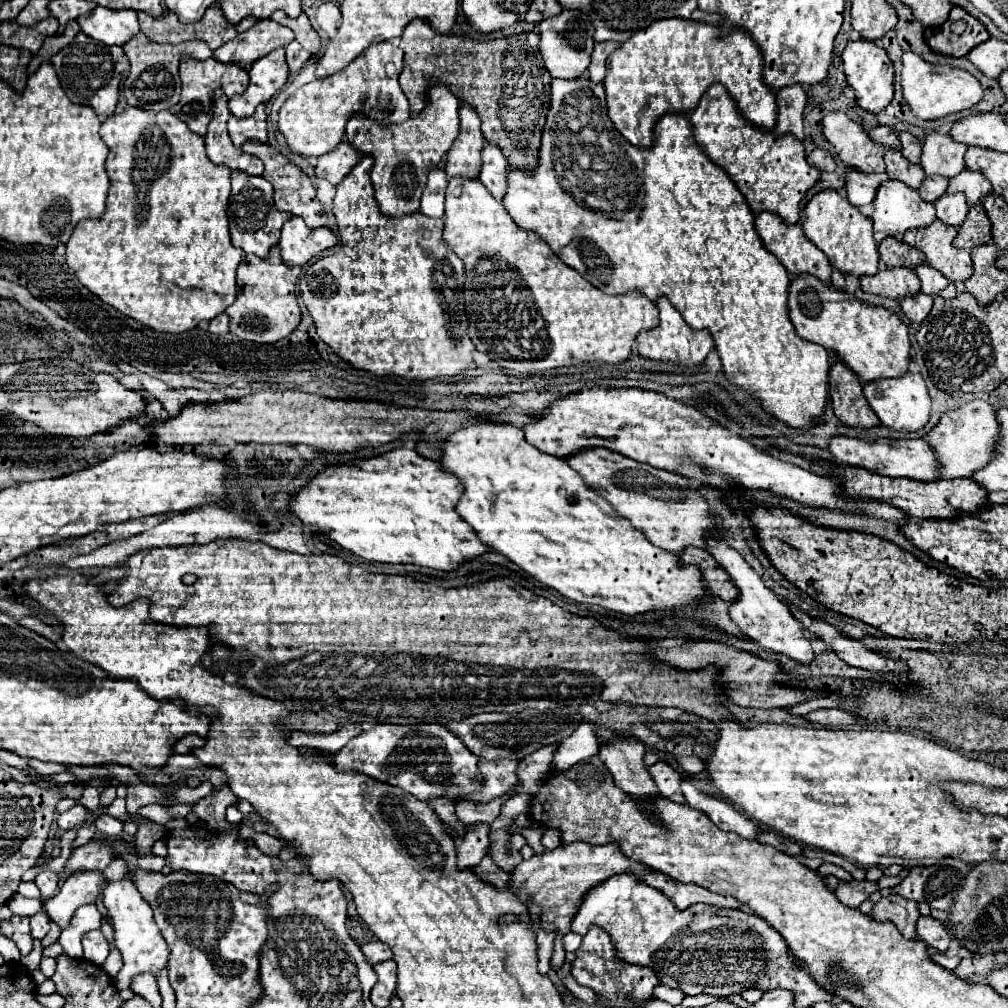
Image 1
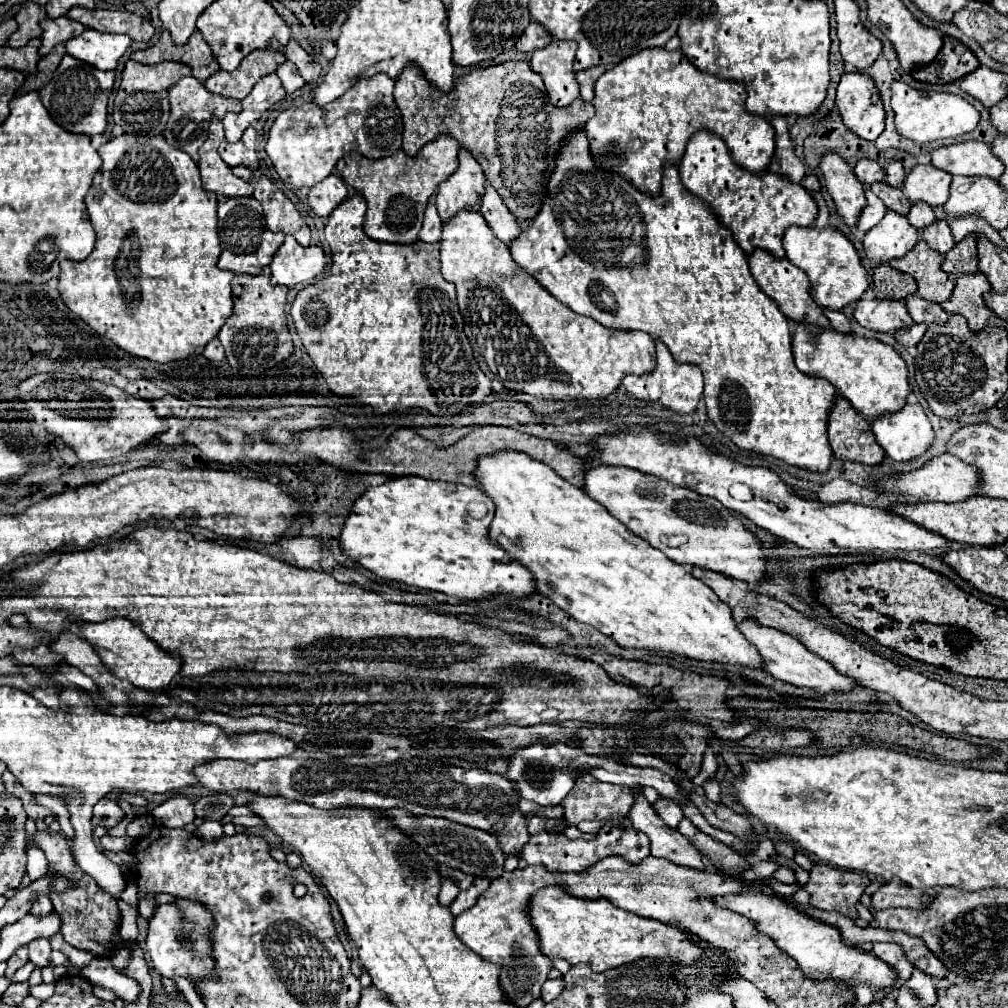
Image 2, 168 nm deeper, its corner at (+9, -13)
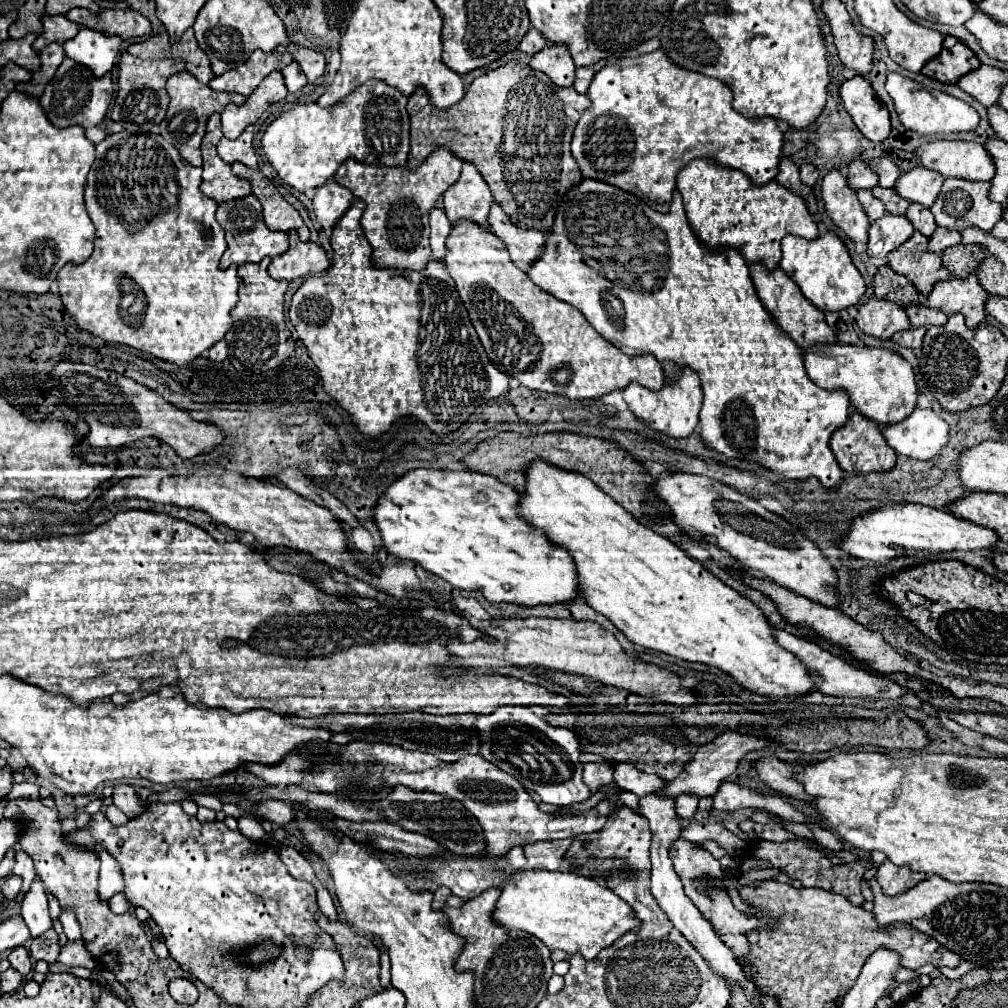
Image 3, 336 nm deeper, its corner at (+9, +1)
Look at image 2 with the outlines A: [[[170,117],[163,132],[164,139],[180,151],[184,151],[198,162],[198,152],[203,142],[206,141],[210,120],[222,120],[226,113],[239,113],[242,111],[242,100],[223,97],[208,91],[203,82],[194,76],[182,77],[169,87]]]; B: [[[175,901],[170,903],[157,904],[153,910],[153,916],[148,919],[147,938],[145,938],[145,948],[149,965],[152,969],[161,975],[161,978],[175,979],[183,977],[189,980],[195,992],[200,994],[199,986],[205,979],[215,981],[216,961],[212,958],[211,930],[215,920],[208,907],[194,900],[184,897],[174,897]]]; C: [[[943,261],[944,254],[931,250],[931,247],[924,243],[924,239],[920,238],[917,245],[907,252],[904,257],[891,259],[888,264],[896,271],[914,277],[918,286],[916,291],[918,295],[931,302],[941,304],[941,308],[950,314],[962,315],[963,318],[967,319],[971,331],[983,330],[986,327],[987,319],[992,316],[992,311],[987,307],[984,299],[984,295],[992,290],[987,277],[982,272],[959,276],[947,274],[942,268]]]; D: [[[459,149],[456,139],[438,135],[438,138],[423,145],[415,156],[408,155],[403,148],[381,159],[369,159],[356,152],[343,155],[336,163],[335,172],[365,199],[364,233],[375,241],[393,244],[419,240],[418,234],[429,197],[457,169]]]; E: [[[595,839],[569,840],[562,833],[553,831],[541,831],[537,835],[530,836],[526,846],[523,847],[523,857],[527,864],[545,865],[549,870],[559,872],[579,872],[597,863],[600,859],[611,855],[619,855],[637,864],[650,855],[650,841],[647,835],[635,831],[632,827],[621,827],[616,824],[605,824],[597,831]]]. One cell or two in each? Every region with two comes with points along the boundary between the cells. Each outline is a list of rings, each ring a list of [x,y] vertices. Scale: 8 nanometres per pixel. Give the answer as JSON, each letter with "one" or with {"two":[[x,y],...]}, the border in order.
{"A":"one","B":"one","C":{"two":[[956,276],[955,285],[950,297],[941,304]]},"D":"one","E":"one"}

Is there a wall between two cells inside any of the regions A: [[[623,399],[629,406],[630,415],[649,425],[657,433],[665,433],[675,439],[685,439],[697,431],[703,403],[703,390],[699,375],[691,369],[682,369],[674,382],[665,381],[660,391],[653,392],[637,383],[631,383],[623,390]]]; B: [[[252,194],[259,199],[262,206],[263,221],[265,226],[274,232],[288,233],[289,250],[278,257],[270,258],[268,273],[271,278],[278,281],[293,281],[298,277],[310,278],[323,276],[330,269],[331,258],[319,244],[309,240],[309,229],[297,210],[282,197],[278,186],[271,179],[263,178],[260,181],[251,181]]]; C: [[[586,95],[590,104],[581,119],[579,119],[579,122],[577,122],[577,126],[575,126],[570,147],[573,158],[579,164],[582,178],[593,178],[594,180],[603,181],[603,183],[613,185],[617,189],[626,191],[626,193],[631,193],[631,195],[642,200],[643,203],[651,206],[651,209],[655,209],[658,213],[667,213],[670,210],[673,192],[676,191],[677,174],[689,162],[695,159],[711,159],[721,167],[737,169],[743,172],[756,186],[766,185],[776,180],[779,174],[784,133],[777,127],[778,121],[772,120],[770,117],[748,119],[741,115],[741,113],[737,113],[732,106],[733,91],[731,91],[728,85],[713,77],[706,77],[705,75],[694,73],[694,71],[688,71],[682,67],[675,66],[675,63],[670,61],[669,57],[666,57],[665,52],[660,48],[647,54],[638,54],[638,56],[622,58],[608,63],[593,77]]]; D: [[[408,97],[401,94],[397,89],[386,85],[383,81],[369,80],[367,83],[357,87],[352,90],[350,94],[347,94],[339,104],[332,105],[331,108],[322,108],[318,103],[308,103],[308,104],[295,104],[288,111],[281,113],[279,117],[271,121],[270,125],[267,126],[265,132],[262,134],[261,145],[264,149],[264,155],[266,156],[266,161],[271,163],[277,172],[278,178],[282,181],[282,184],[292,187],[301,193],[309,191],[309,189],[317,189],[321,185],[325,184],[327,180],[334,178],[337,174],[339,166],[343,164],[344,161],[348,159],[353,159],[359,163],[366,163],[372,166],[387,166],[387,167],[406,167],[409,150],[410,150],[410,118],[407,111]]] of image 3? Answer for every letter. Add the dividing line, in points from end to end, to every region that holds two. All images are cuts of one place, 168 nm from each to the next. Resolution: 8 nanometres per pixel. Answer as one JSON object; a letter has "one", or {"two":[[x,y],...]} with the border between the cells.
{"A":"one","B":{"two":[[287,232],[293,229],[301,240],[308,240]]},"C":"one","D":"one"}

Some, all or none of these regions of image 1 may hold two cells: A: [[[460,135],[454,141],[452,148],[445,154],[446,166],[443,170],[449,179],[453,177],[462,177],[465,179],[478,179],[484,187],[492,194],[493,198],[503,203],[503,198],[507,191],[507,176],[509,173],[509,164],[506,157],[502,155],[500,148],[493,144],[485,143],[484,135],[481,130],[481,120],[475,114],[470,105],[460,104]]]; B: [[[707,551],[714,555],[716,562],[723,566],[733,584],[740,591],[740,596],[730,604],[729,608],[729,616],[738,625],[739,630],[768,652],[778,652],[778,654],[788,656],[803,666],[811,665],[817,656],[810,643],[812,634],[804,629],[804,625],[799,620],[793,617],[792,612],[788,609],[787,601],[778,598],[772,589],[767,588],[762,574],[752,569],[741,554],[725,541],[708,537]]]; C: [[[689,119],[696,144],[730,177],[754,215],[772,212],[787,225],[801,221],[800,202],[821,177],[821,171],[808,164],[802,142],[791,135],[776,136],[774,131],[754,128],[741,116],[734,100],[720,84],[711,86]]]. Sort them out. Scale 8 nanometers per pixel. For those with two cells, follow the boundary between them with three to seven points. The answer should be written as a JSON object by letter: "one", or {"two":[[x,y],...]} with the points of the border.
{"A":{"two":[[485,143],[480,152],[482,162],[478,178]]},"B":"one","C":"one"}

